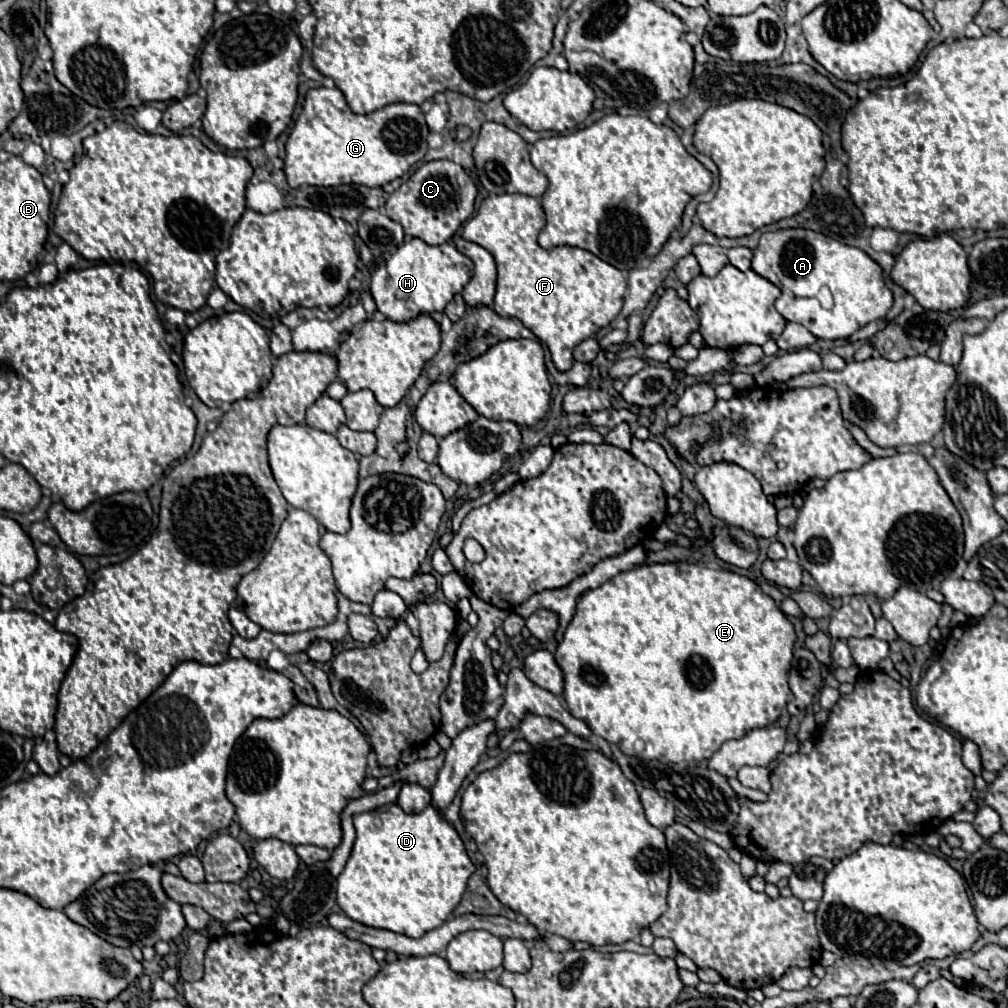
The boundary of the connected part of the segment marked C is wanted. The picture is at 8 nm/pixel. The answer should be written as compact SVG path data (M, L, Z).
M448 159L428 161L388 197L384 211L392 221L404 227L406 235L418 237L428 245L442 245L458 231L464 221L472 217L476 195L478 187L462 169L462 165Z

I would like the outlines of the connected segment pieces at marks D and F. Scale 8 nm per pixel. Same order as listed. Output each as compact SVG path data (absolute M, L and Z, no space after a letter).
M396 803L384 805L376 811L354 815L356 827L356 841L352 855L338 877L338 907L354 921L376 927L388 929L394 933L402 933L408 937L420 937L434 927L440 927L454 909L458 907L464 887L470 875L476 871L474 863L470 861L464 843L456 829L442 817L436 805L428 805L422 813L406 815Z
M490 195L478 213L462 227L466 241L478 243L496 261L498 285L494 311L500 317L520 319L552 353L560 371L572 367L572 351L578 343L594 337L620 313L626 293L624 273L604 263L590 251L578 247L554 247L546 251L538 245L538 235L546 225L540 199L528 195Z

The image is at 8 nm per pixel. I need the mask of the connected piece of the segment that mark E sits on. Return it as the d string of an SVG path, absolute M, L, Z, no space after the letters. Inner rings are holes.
M652 563L622 571L580 597L578 613L574 613L572 621L566 627L564 639L556 649L556 663L564 671L564 699L570 713L584 719L594 735L618 745L620 751L624 751L626 755L636 755L640 759L658 759L662 763L702 761L710 759L724 741L740 739L748 731L772 725L780 717L782 709L792 699L792 691L788 687L788 669L792 661L794 641L794 625L780 611L776 601L768 597L752 579L732 571L708 569L696 563Z

